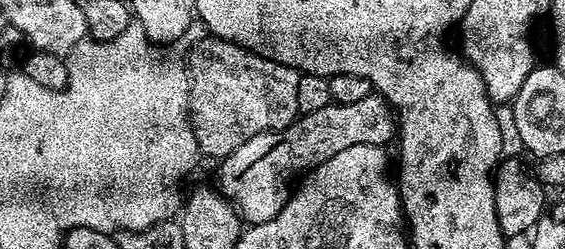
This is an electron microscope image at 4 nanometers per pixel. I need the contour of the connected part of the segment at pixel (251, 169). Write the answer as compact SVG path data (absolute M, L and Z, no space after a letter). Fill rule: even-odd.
M368 92L354 102L330 104L327 108L319 108L319 112L311 112L298 116L293 123L282 130L268 130L265 134L251 136L251 140L239 144L235 152L220 159L217 170L216 189L231 202L238 214L249 226L263 224L275 216L286 206L295 190L295 183L310 170L331 160L343 152L343 148L355 148L355 144L371 144L382 148L388 147L388 142L395 138L395 114L388 102L376 92Z

